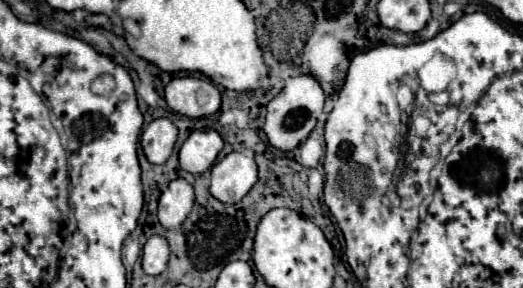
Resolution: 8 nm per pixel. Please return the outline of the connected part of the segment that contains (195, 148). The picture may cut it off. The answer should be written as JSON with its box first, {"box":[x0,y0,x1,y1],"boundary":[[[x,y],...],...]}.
{"box":[180,129,224,173],"boundary":[[[214,129],[192,131],[190,137],[180,147],[180,167],[190,173],[204,173],[212,167],[218,153],[222,151],[224,141]]]}

